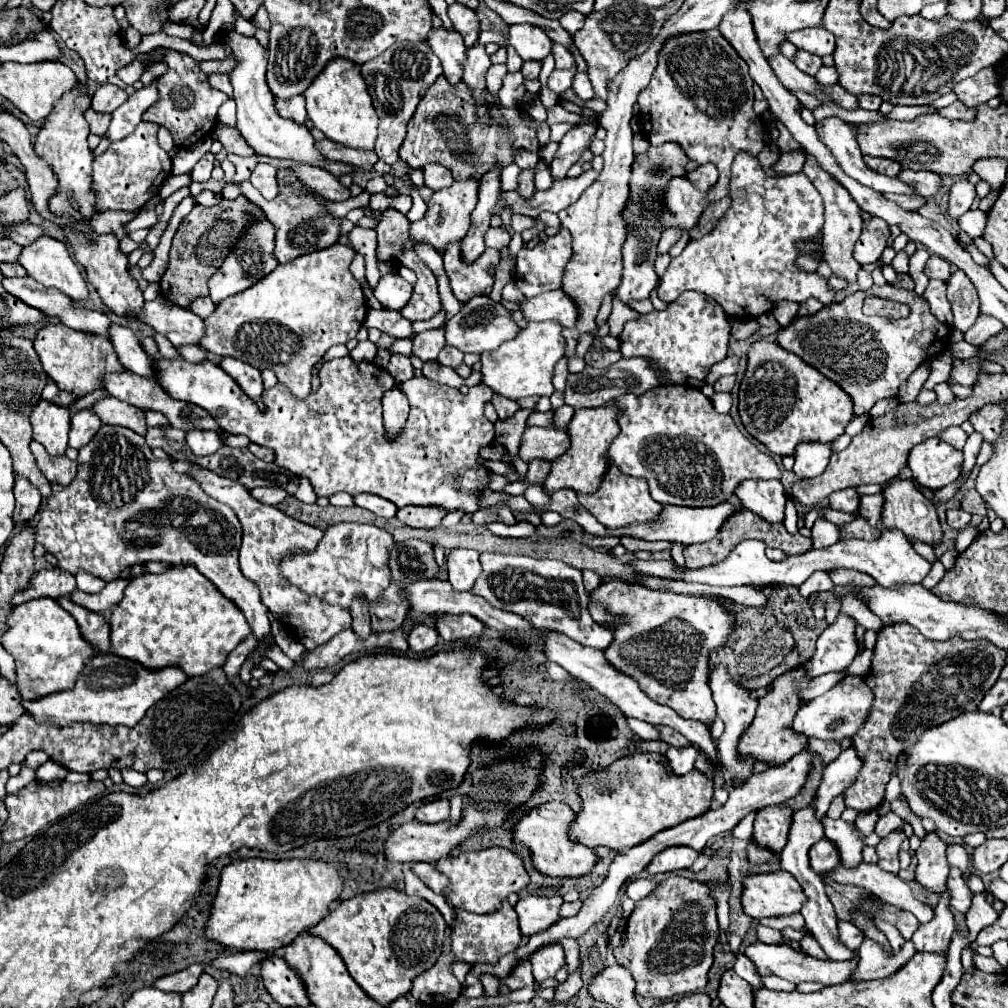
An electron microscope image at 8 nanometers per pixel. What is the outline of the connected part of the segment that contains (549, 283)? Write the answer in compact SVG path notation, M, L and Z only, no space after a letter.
M561 227L554 237L548 237L544 243L538 243L534 249L520 249L516 257L516 273L514 281L524 297L536 297L544 291L554 291L562 287L564 267L572 257L572 235L568 229Z

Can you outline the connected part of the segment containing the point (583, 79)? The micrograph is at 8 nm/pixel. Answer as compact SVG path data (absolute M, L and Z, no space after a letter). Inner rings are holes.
M580 71L580 73L574 77L572 89L574 89L576 95L578 95L580 99L584 99L584 101L588 101L588 99L594 97L594 89L592 89L592 83L590 83L586 71Z

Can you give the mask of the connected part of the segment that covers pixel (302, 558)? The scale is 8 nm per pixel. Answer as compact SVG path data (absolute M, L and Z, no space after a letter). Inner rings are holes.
M336 523L328 527L312 553L296 553L284 559L280 571L306 595L318 595L328 603L350 607L354 595L366 597L368 603L374 603L390 583L388 555L392 547L394 539L384 529L362 523Z

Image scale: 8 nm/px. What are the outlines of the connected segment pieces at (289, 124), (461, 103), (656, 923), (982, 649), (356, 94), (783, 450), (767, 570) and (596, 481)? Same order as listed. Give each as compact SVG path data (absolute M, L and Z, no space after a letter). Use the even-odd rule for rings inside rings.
M230 31L226 35L226 43L238 59L238 65L230 73L230 81L232 81L232 87L234 87L234 101L238 105L238 125L236 125L236 129L242 133L242 137L254 149L254 153L274 157L274 159L290 159L290 161L296 161L296 163L316 165L316 167L326 169L334 177L350 175L354 171L354 167L326 159L316 149L310 131L302 123L282 119L276 113L274 95L270 93L268 83L266 83L266 55L268 53L264 51L264 47L254 37L244 37L236 31Z
M440 75L418 103L416 113L408 123L408 133L400 147L400 159L414 169L424 167L426 163L440 163L452 171L454 181L462 181L470 177L482 179L482 175L486 175L494 163L502 163L502 167L514 163L514 155L520 149L540 149L536 131L522 121L520 107L506 109L492 93L486 91L488 111L492 105L498 107L504 123L500 123L492 113L490 119L478 119L478 107L474 107L474 95L470 95L470 87L466 87L464 81L452 85L444 79L444 75Z
M678 875L668 877L656 891L636 903L624 933L626 939L614 947L614 957L636 981L636 995L672 999L704 991L712 965L712 951L718 943L716 905L706 883Z
M904 623L882 627L874 647L870 679L866 675L866 685L874 693L874 703L864 725L852 735L852 747L862 759L862 771L842 793L844 805L860 813L878 809L884 803L884 791L898 753L914 745L926 729L958 717L960 713L976 711L986 691L1000 677L1004 659L1006 651L984 639L930 641L922 637L918 629ZM872 739L882 739L884 743L872 743Z
M332 59L302 95L314 127L320 129L330 141L354 149L374 149L378 115L372 107L372 99L356 63L350 63L350 59Z
M760 339L754 345L750 345L748 367L738 391L738 413L746 431L762 445L766 445L770 453L776 455L792 455L796 445L802 441L830 443L844 433L846 425L854 417L852 399L836 383L822 377L820 371L804 363L798 355L782 349L776 341L766 341L766 339Z
M880 527L880 535L872 541L864 541L864 539L848 539L846 543L836 543L828 549L810 549L804 555L798 557L786 557L780 563L774 563L766 557L762 543L760 541L742 541L738 543L738 547L730 553L728 559L710 565L710 567L702 567L702 569L686 569L686 567L676 567L668 561L634 561L632 563L634 569L638 569L644 575L654 575L654 577L666 577L666 579L682 579L682 581L692 581L692 583L706 583L706 585L792 585L792 587L800 587L814 571L832 571L836 567L844 567L844 569L856 569L862 573L868 573L870 577L874 577L874 581L882 587L890 587L890 585L904 585L904 583L922 583L922 579L930 573L932 565L922 559L912 545L908 543L906 535L902 535L902 531L886 531L886 527Z
M612 405L598 407L598 409L578 409L568 423L568 435L570 435L570 449L552 461L552 469L544 481L544 493L552 495L560 489L572 489L576 493L594 493L602 481L604 471L608 469L606 451L612 443L612 439L618 435L618 409Z

